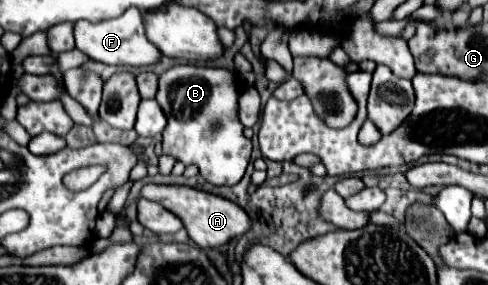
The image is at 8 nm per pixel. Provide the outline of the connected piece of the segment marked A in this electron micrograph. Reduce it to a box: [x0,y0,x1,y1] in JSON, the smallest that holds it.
[142,183,250,249]

